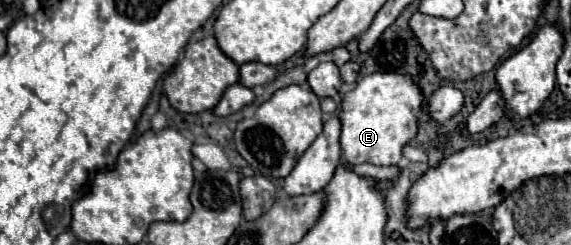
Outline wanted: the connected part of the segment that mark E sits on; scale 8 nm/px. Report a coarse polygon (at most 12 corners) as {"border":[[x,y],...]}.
{"border":[[374,72],[340,100],[348,164],[394,166],[416,136],[422,94]]}

